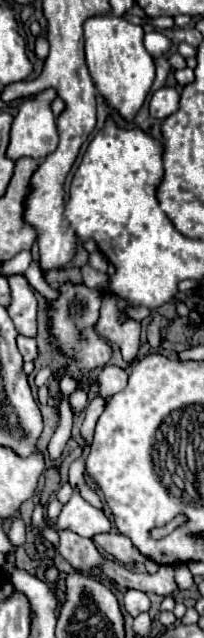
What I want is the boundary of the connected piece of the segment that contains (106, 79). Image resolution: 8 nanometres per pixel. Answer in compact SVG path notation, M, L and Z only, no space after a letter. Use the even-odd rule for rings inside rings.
M93 16L85 24L85 60L93 84L101 98L123 120L131 122L143 106L147 92L155 80L155 64L143 46L143 28L121 16Z

